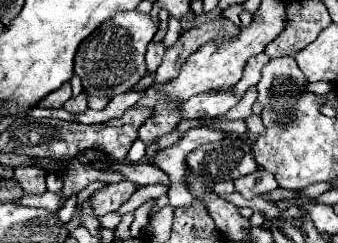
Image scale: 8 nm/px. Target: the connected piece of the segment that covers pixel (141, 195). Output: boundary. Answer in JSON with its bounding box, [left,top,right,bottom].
[118,185,168,213]

